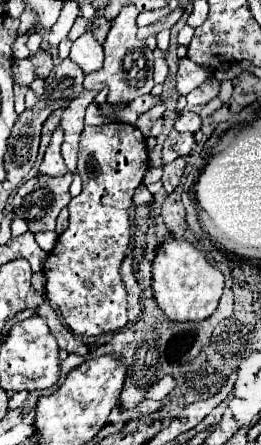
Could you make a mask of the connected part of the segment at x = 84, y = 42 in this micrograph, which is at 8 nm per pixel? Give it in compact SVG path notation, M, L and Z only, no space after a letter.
M83 34L73 42L69 56L75 64L79 64L89 74L89 72L101 70L103 46L97 40L93 40L93 34Z

